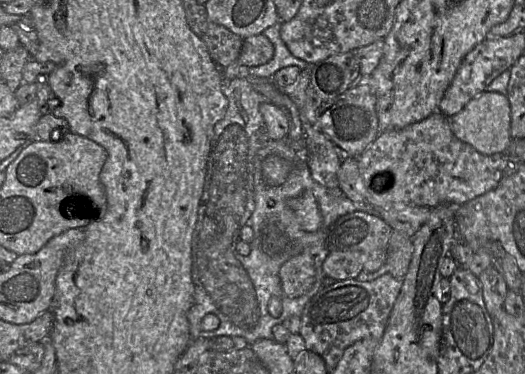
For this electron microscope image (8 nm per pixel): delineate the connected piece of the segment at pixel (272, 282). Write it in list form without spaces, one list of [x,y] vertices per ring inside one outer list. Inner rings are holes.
[[[279,21],[263,32],[263,35],[266,36],[274,46],[274,55],[269,62],[257,67],[242,66],[241,76],[231,81],[224,81],[224,94],[228,99],[228,108],[224,118],[215,125],[211,141],[211,151],[207,167],[207,180],[208,183],[210,183],[209,200],[207,204],[199,205],[197,223],[192,235],[191,273],[195,289],[193,304],[187,312],[190,336],[192,339],[214,338],[217,336],[240,336],[247,341],[248,346],[259,339],[274,339],[272,333],[273,326],[282,324],[286,318],[291,316],[301,317],[305,305],[323,288],[322,282],[326,276],[323,273],[322,265],[329,253],[326,248],[326,242],[325,245],[316,245],[316,251],[310,251],[316,268],[315,281],[312,287],[298,298],[289,298],[283,292],[279,269],[285,261],[299,254],[302,251],[302,246],[294,246],[290,240],[287,240],[287,244],[284,244],[284,248],[276,259],[262,257],[255,248],[251,249],[248,256],[242,256],[236,250],[236,245],[240,241],[241,229],[246,225],[255,209],[253,179],[255,156],[257,152],[270,141],[264,118],[260,112],[260,105],[266,102],[266,98],[253,89],[247,76],[271,79],[271,77],[282,68],[288,66],[297,66],[300,68],[299,76],[293,84],[278,89],[286,94],[299,110],[304,132],[304,142],[306,143],[307,163],[312,179],[327,189],[338,187],[337,172],[341,166],[343,154],[334,143],[326,137],[317,126],[312,125],[303,114],[306,91],[310,86],[311,65],[291,54],[286,44],[281,39],[281,25],[282,22]],[[272,297],[279,298],[282,303],[282,312],[278,317],[271,316],[268,311],[268,303]]]

